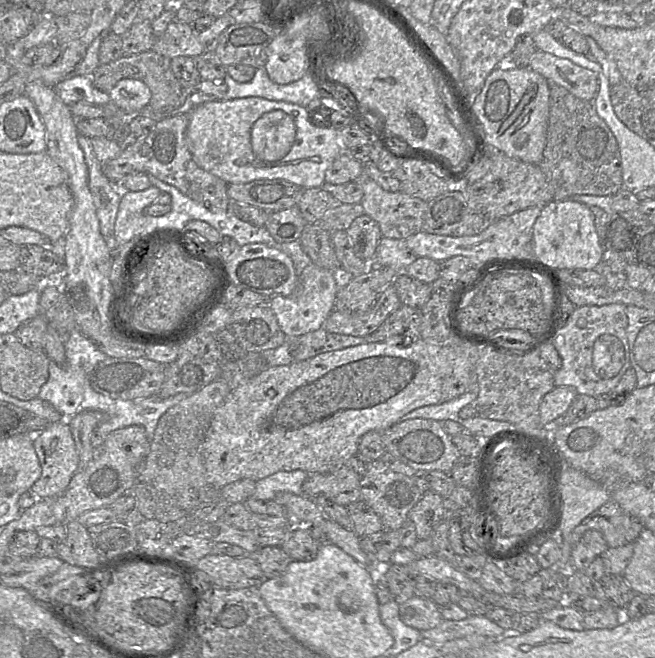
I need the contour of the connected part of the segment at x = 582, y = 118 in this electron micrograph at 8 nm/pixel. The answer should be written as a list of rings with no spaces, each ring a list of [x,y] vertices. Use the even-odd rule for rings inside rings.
[[[553,81],[548,83],[546,144],[538,165],[552,186],[552,201],[561,201],[573,195],[617,194],[623,189],[619,146],[607,124],[598,116],[594,99],[581,100]]]

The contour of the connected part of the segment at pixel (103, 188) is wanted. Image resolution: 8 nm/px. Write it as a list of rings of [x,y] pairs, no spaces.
[[[79,134],[78,143],[84,152],[88,168],[88,186],[99,220],[100,232],[105,239],[112,240],[122,190],[104,174],[103,165],[93,152],[91,139]]]

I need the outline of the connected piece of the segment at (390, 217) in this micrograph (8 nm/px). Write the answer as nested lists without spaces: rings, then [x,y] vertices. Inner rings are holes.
[[[364,167],[362,174],[354,181],[358,181],[363,189],[363,197],[360,204],[364,209],[364,213],[377,222],[382,237],[405,240],[419,231],[422,231],[422,224],[428,201],[409,196],[400,191],[389,192],[382,189],[364,173]]]

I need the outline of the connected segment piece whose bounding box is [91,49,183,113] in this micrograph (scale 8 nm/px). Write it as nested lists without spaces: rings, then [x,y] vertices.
[[[151,49],[138,54],[123,56],[107,64],[100,64],[91,75],[91,79],[98,90],[106,93],[109,93],[122,79],[140,80],[151,92],[149,108],[153,110],[153,113],[166,113],[171,111],[183,91],[171,70],[170,60],[171,58],[164,57]]]

